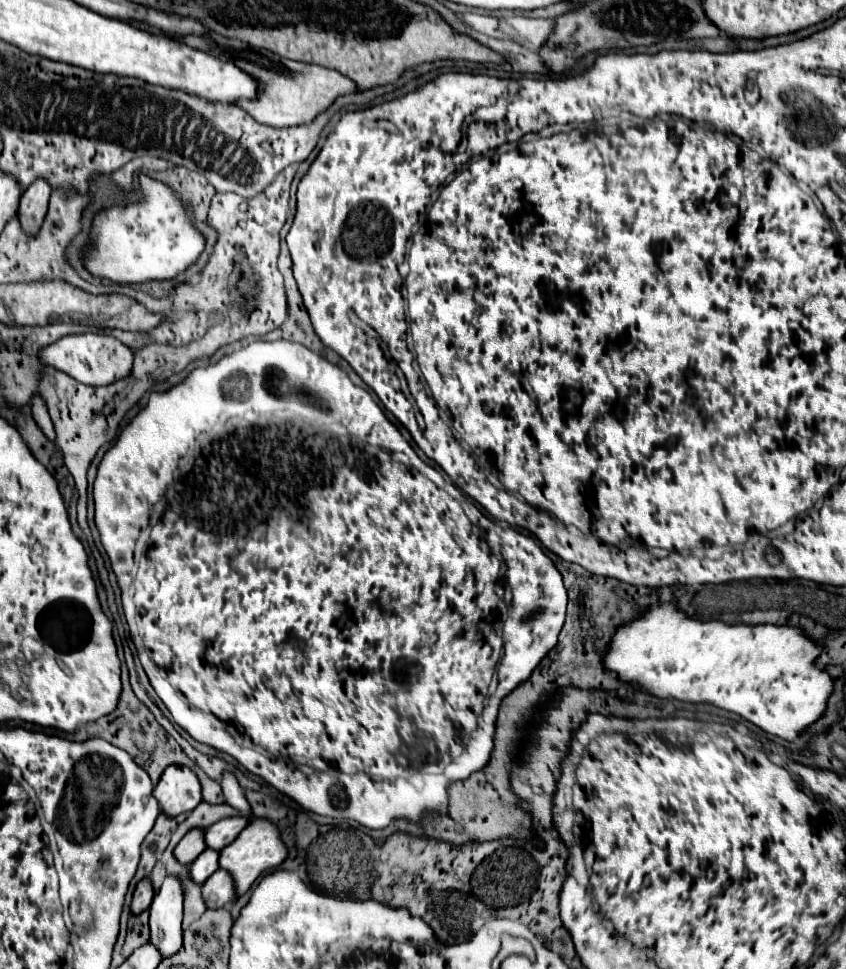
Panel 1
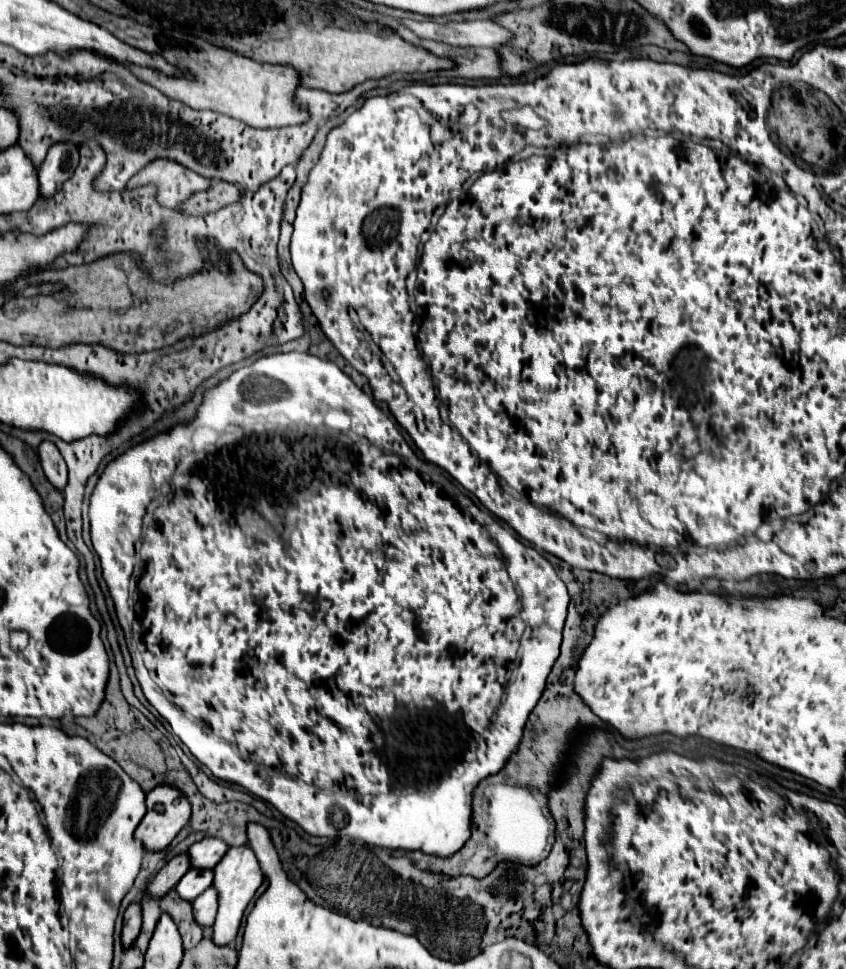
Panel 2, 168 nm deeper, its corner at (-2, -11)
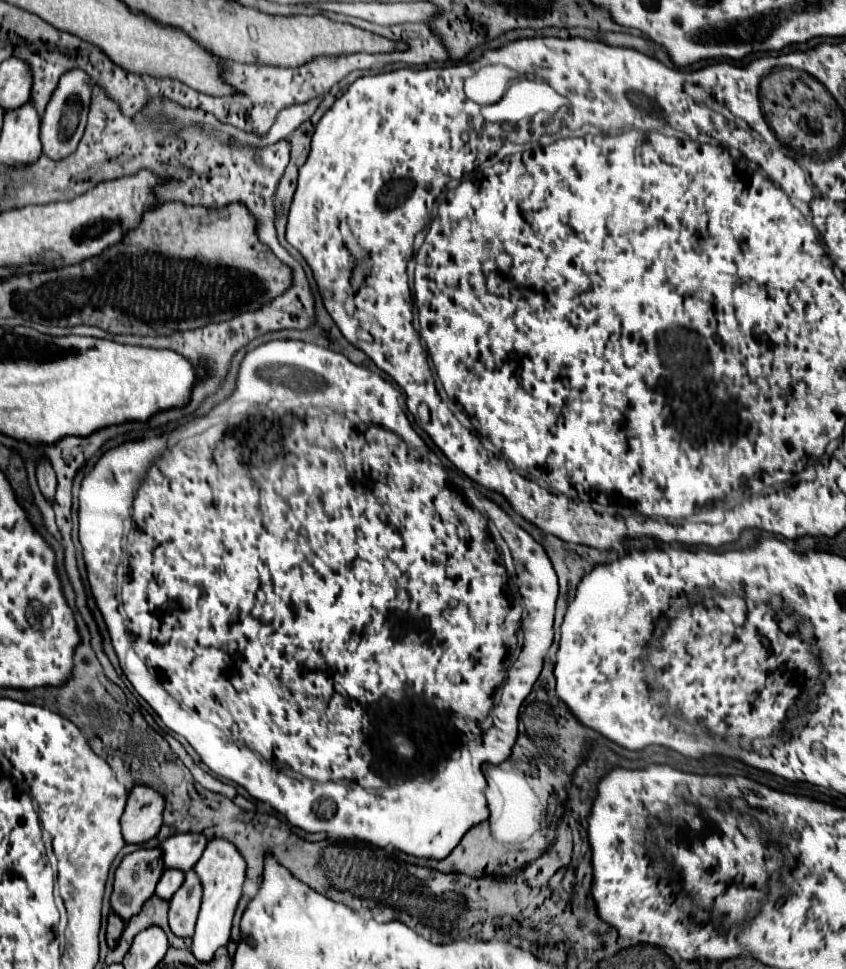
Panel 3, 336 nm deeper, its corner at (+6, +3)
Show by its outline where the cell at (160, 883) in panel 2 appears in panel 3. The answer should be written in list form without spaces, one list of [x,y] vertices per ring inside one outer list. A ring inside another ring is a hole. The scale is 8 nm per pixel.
[[[140,848],[128,854],[114,872],[114,890],[110,898],[114,914],[124,922],[136,916],[144,902],[154,894],[154,886],[162,872],[164,866],[158,848]]]

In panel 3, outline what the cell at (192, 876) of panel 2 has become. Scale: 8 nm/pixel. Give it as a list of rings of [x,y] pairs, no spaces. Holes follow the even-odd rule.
[[[164,870],[164,874],[160,876],[160,880],[156,884],[156,896],[162,900],[170,900],[174,896],[174,892],[182,886],[182,882],[184,882],[184,872]]]

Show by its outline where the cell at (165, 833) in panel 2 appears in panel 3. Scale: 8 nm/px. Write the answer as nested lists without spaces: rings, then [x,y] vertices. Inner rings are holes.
[[[134,786],[120,818],[126,844],[142,844],[154,838],[162,826],[162,798],[148,786]]]

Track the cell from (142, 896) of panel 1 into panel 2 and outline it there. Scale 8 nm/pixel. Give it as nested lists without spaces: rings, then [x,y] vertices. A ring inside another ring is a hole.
[[[134,902],[124,912],[124,930],[122,930],[124,948],[128,948],[136,940],[140,928],[142,928],[142,908],[140,908],[138,902]]]

